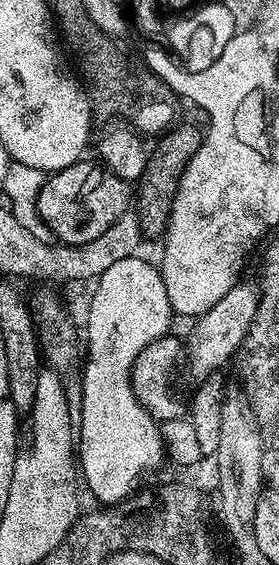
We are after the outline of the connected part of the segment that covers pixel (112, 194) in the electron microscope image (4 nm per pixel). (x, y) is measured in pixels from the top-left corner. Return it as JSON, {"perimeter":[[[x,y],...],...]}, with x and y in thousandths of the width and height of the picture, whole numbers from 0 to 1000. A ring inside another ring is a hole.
{"perimeter":[[[287,285],[226,303],[194,304],[158,322],[140,343],[140,386],[215,432],[247,437],[287,437],[333,427],[333,419],[362,419],[419,384],[448,379],[477,352],[459,319],[419,313],[351,287],[312,287]]]}

